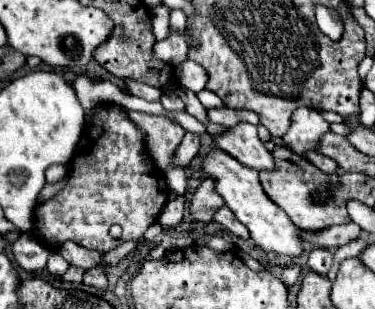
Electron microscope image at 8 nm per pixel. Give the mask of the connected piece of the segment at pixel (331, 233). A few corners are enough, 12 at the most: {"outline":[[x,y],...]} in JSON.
{"outline":[[349,222],[321,232],[301,232],[303,242],[339,248],[359,236],[359,226]]}

